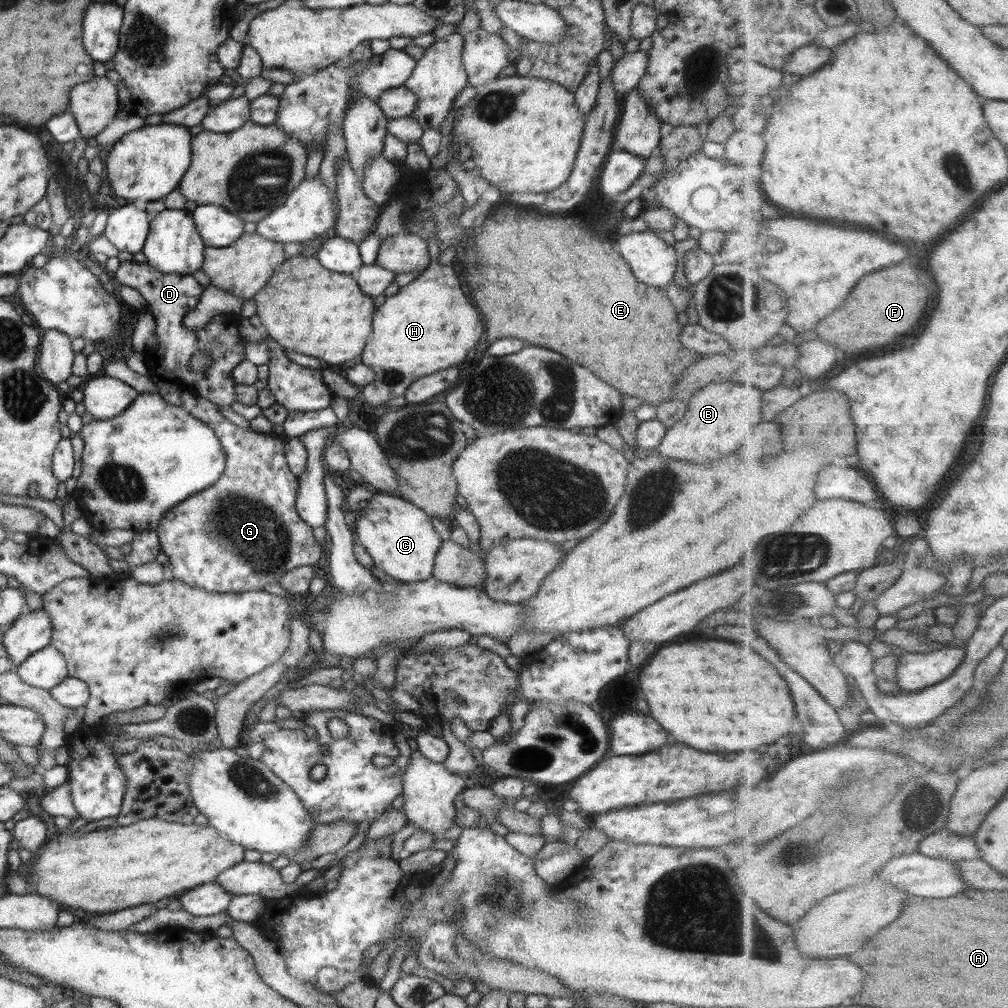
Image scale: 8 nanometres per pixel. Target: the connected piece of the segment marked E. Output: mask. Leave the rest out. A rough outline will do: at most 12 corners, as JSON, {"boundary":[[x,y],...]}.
{"boundary":[[494,210],[455,263],[488,340],[670,401],[702,356],[572,216]]}

